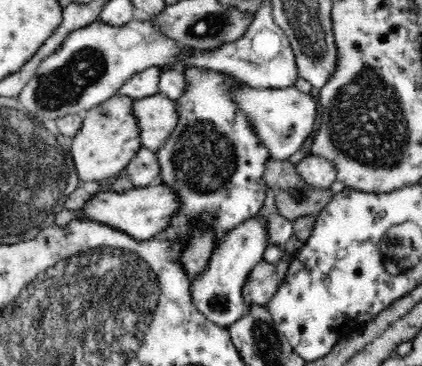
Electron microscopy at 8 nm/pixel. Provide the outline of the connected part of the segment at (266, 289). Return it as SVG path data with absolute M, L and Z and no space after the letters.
M260 261L250 271L249 278L243 286L243 299L247 304L265 305L278 290L276 268L272 263Z

